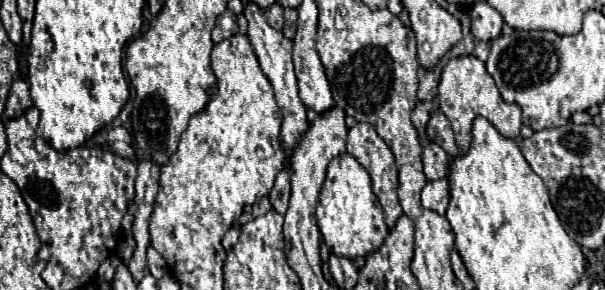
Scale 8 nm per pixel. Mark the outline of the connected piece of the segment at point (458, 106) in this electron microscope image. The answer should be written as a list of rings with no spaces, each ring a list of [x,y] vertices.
[[[461,56],[461,58],[451,58],[447,66],[443,68],[441,82],[439,82],[439,108],[441,112],[451,120],[451,126],[455,130],[455,140],[461,152],[465,154],[471,144],[471,128],[473,120],[477,116],[487,118],[499,134],[505,138],[517,138],[521,130],[521,108],[517,104],[507,104],[503,102],[493,78],[485,70],[485,64],[477,60],[475,56]]]

